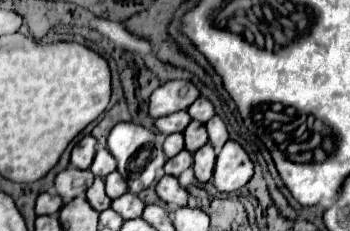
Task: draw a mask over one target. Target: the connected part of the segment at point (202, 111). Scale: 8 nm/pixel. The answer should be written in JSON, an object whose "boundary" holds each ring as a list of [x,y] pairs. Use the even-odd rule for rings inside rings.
{"boundary":[[[198,98],[190,108],[188,108],[188,114],[192,120],[198,120],[198,122],[208,122],[212,116],[214,116],[214,106],[206,100],[206,98]]]}

